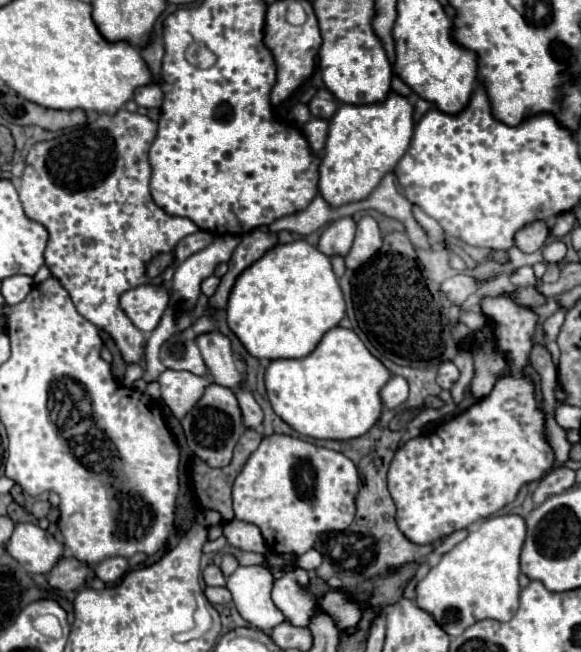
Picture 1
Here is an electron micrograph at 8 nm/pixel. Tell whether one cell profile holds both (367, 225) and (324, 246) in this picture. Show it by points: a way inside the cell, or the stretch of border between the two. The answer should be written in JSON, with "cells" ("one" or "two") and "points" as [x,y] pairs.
{"cells":"two","points":[[344,258],[349,254],[350,248],[353,246],[353,241],[356,233],[356,222]]}

